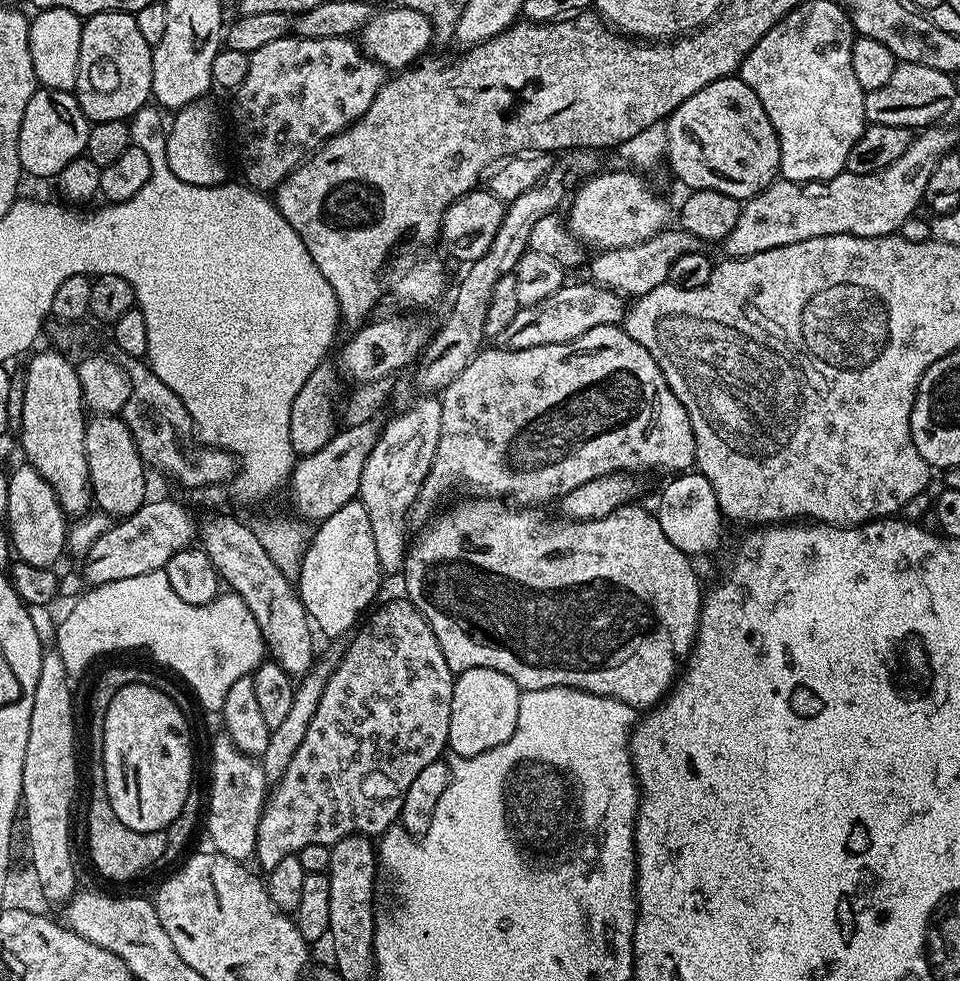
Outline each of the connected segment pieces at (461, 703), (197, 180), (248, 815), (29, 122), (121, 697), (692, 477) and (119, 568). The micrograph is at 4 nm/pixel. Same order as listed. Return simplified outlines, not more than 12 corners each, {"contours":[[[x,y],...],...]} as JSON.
{"contours":[[[475,667],[453,681],[448,748],[476,757],[517,729],[522,689]],[[207,99],[171,117],[166,158],[182,182],[229,179],[220,116]],[[227,734],[212,744],[211,847],[248,862],[270,781]],[[37,87],[22,114],[18,158],[55,178],[89,151],[72,92]],[[149,682],[104,712],[122,826],[163,832],[192,788],[184,712]],[[699,470],[660,496],[662,534],[683,552],[712,552],[726,517]],[[149,499],[83,557],[95,586],[161,571],[197,536],[178,501]]]}

